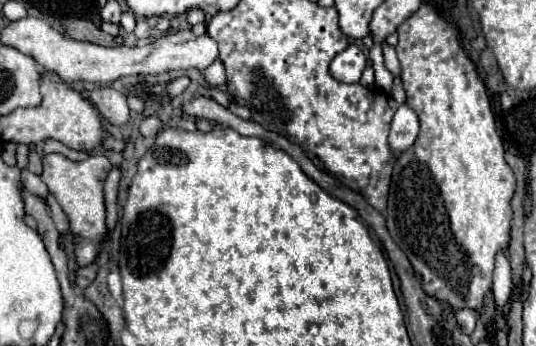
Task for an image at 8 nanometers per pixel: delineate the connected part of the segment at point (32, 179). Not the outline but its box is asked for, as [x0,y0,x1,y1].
[22,169,48,199]

